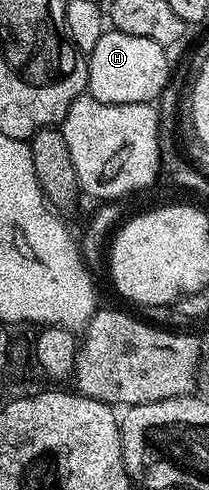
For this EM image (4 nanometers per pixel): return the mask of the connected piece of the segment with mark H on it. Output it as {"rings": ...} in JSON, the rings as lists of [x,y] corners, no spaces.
{"rings":[[[105,29],[102,40],[87,55],[87,93],[102,104],[155,103],[170,81],[168,54],[165,47],[146,40],[146,36],[126,36],[121,30]]]}

